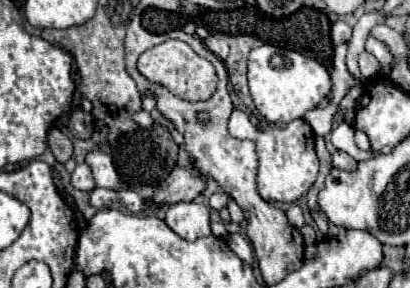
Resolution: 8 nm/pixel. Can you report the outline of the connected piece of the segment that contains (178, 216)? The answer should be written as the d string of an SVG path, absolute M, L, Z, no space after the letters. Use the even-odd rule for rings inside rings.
M180 202L168 206L164 222L184 240L196 240L202 236L210 236L210 216L204 204L196 202Z

